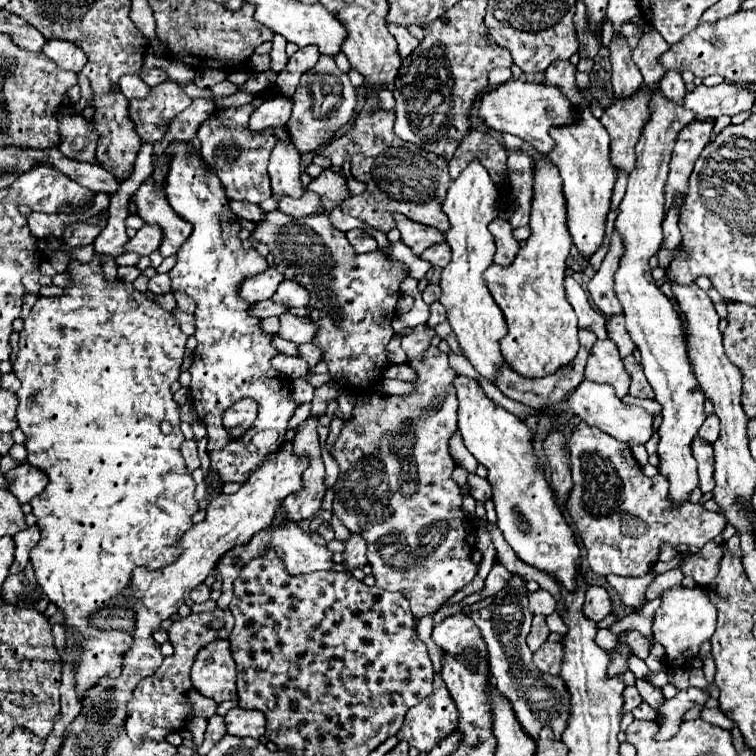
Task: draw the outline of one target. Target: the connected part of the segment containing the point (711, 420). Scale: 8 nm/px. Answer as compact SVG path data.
M708 415L708 419L704 421L704 425L700 427L700 433L698 435L702 439L706 439L708 443L716 443L716 439L720 435L720 421L714 415Z

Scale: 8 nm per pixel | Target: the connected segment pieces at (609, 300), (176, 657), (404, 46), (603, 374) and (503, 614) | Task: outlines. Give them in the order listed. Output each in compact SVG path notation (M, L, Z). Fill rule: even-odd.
M614 229L612 237L610 237L610 247L608 247L608 253L598 269L598 273L590 279L588 283L588 291L590 291L590 297L596 305L596 309L608 319L612 315L622 315L622 305L620 301L616 299L616 293L614 293L614 273L618 271L620 267L620 257L624 255L624 245L622 245L622 237L620 233Z
M216 607L214 611L190 613L188 617L174 619L174 623L168 629L168 641L172 643L174 653L170 657L164 657L162 665L156 669L154 675L142 679L136 685L134 697L126 705L128 719L124 721L124 727L128 731L128 737L134 743L140 743L140 739L144 739L144 737L146 739L166 739L168 733L174 733L174 731L180 731L182 727L186 727L186 717L190 715L190 701L186 699L186 695L188 695L188 691L194 689L194 685L190 681L190 667L196 659L196 653L216 639L228 639L232 627L234 627L234 617L232 617L230 609L220 609L220 607ZM212 619L224 619L226 627L220 631L208 629L208 623Z
M388 23L388 31L394 35L396 43L398 43L398 51L400 51L400 57L408 57L416 47L418 47L418 39L414 39L406 27L400 27L396 23Z
M610 339L596 341L596 345L588 355L584 377L594 383L612 385L620 399L628 393L628 387L630 387L630 375L624 369L616 343Z
M512 575L508 583L508 591L500 591L496 601L480 611L469 612L466 615L474 619L486 643L492 645L490 667L492 677L496 681L496 689L502 697L506 697L512 705L512 711L522 725L524 733L538 741L542 727L550 727L554 731L554 741L560 741L566 721L570 717L570 695L560 677L544 675L532 661L532 651L526 645L526 635L530 631L532 613L528 611L528 593L526 581L518 575Z

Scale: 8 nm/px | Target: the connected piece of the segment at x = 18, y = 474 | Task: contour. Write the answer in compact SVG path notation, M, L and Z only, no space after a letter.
M22 463L16 469L12 469L6 475L6 479L12 481L10 491L16 495L20 503L28 503L34 495L44 491L44 487L48 485L48 475L44 475L44 471L32 467L30 463Z

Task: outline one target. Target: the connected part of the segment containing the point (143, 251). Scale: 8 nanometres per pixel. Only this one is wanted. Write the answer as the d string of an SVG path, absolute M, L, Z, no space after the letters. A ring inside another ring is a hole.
M146 225L146 227L142 227L142 229L128 241L126 249L128 249L128 251L134 251L134 253L138 253L138 255L150 255L150 253L154 253L154 251L160 247L162 237L164 237L164 233L162 233L160 227L148 227L148 225Z

